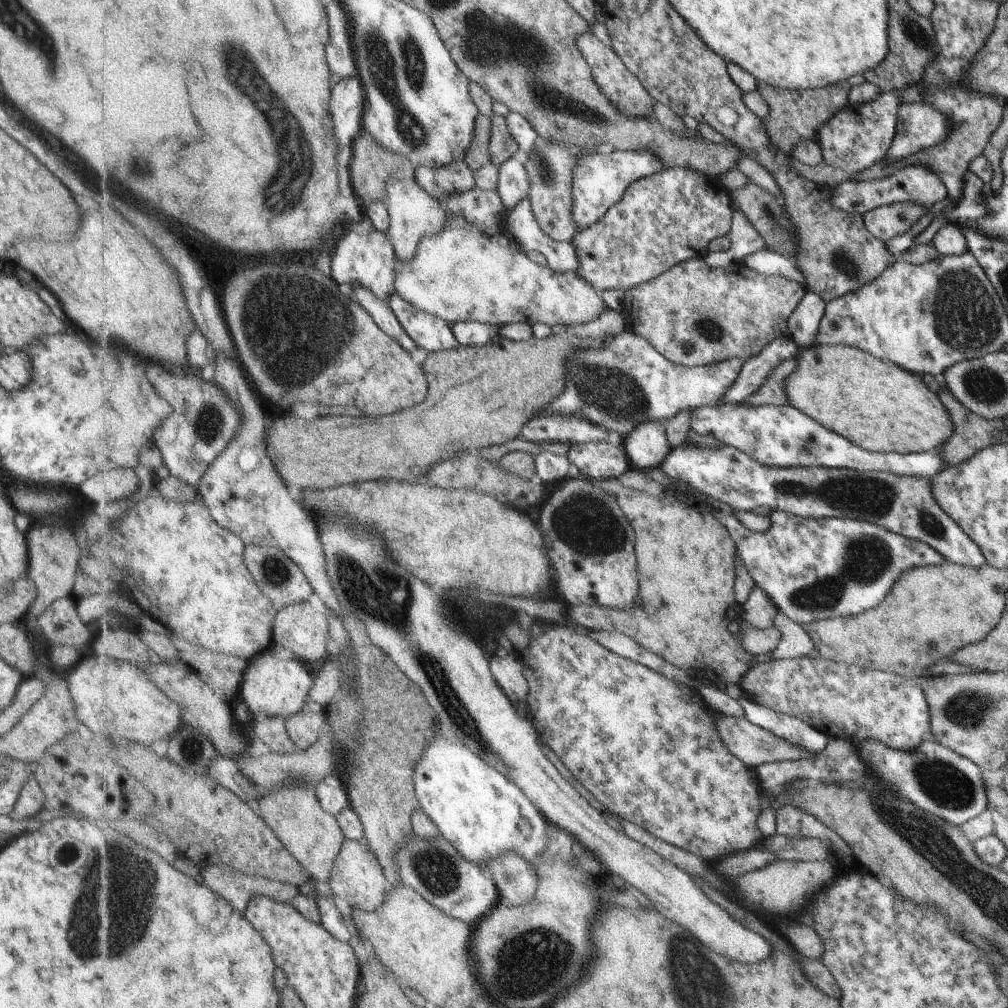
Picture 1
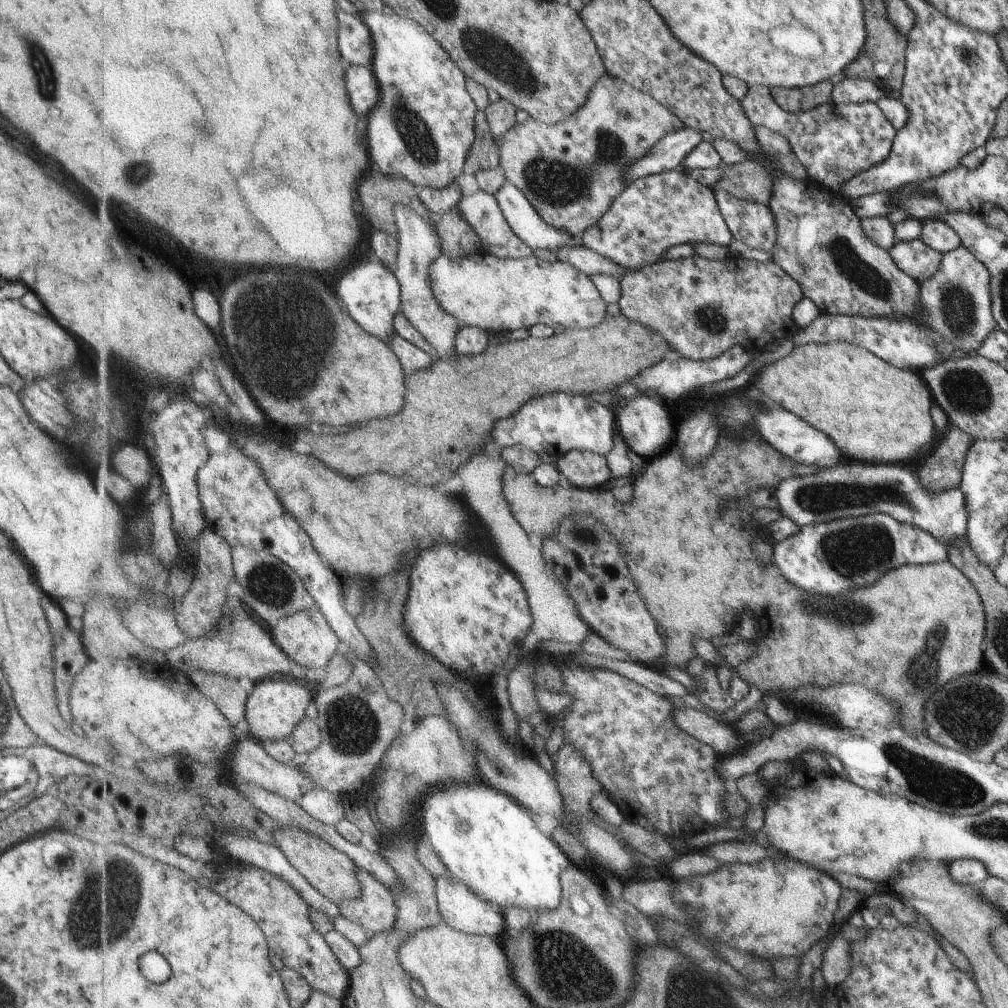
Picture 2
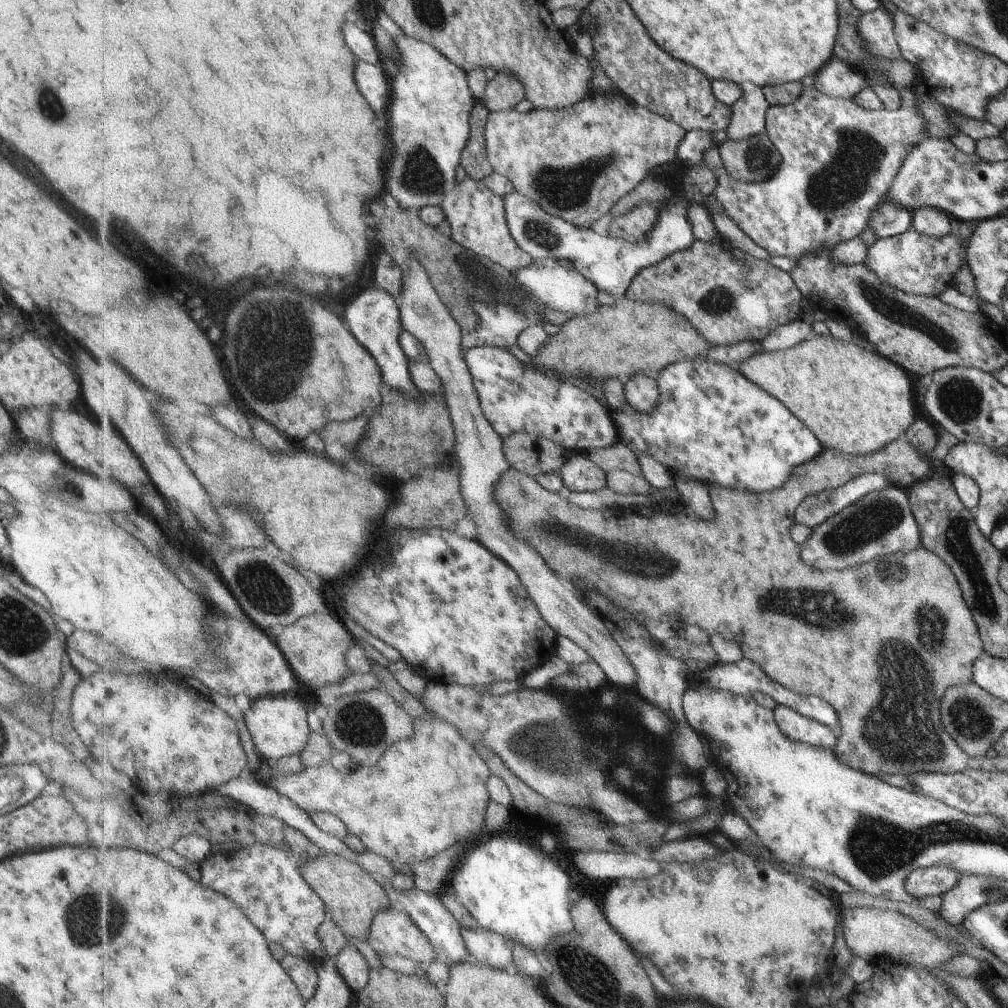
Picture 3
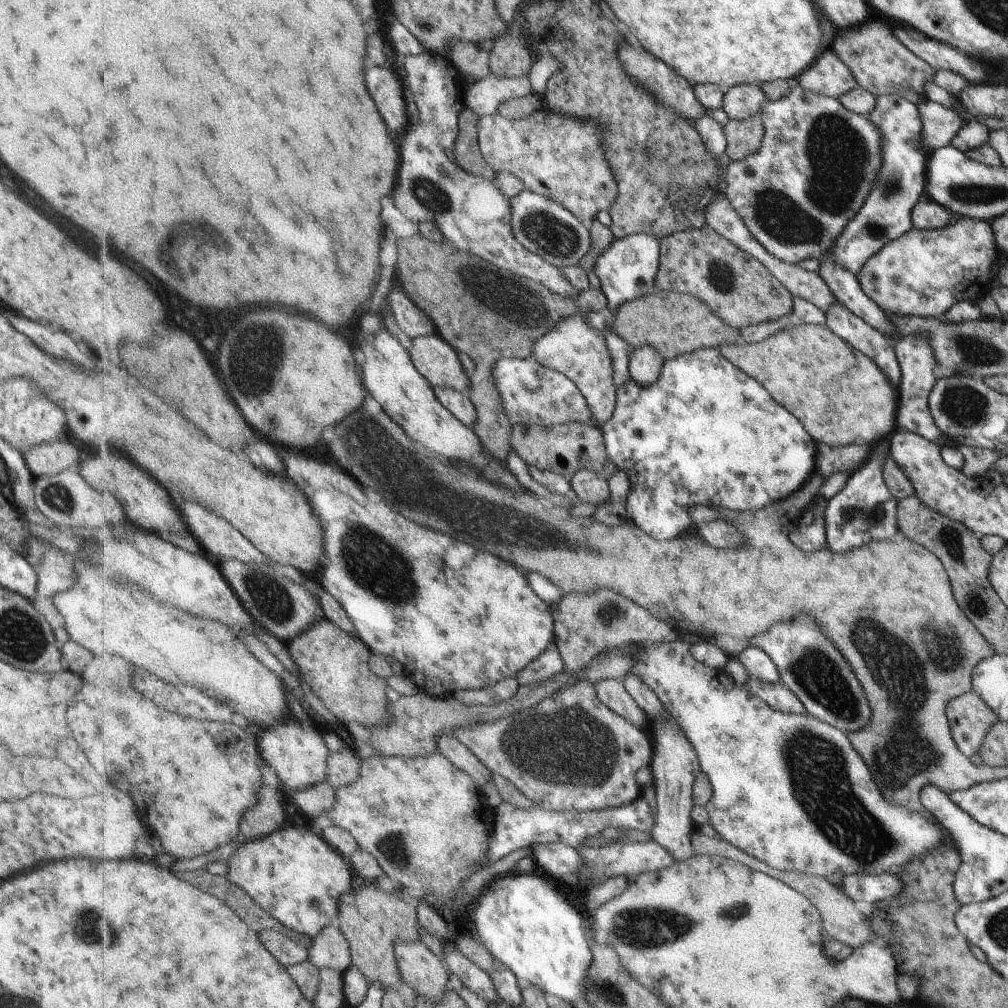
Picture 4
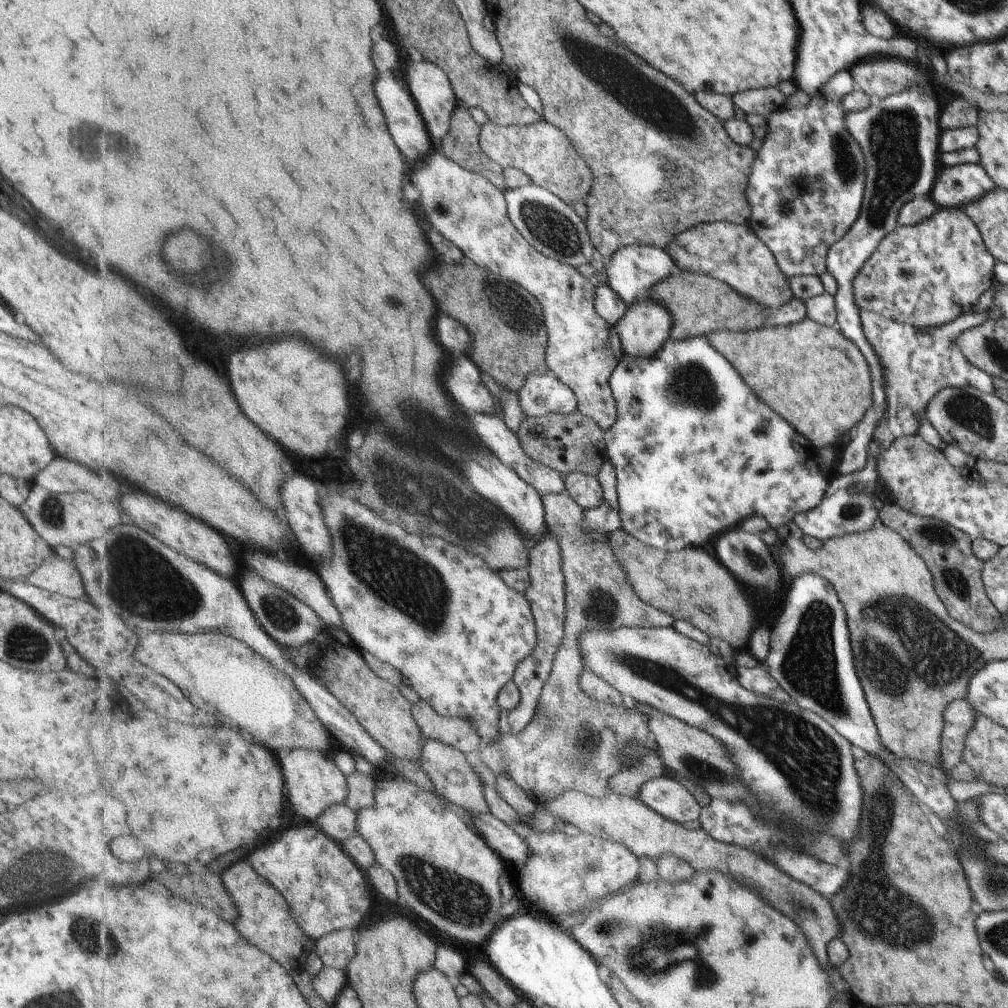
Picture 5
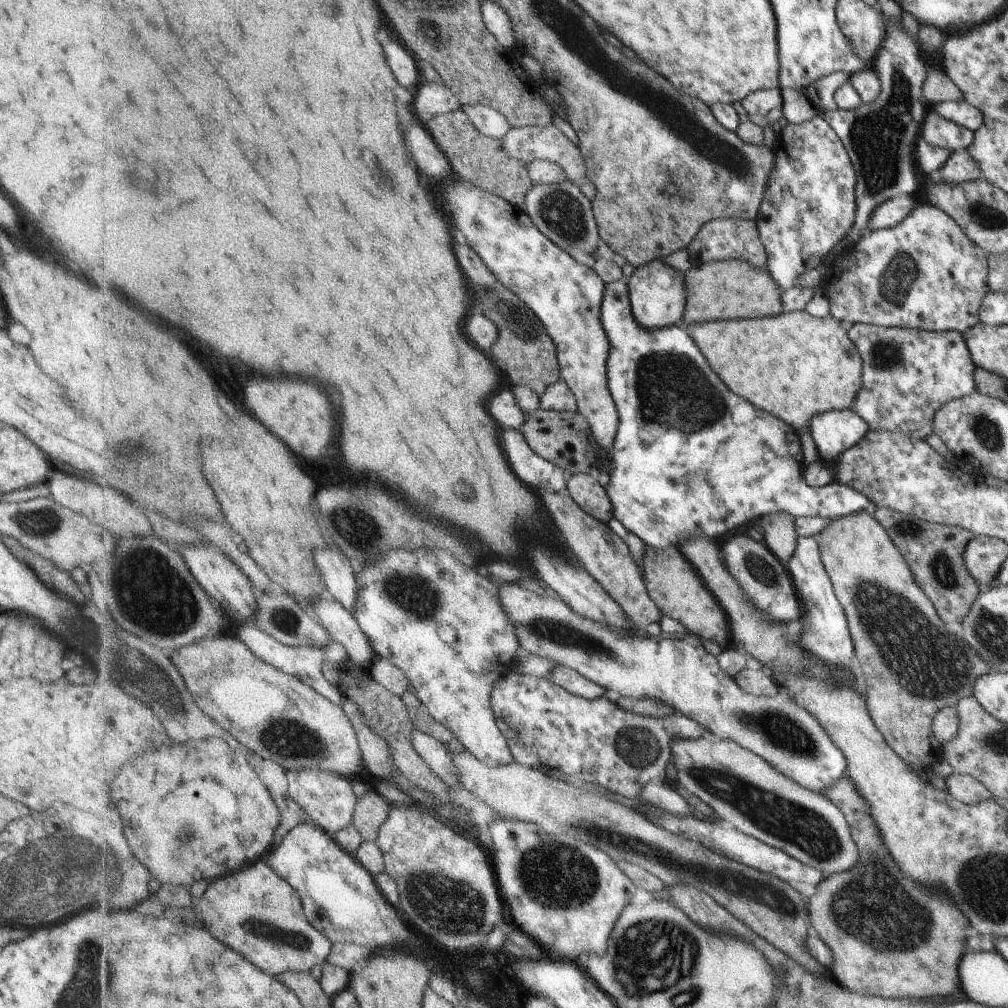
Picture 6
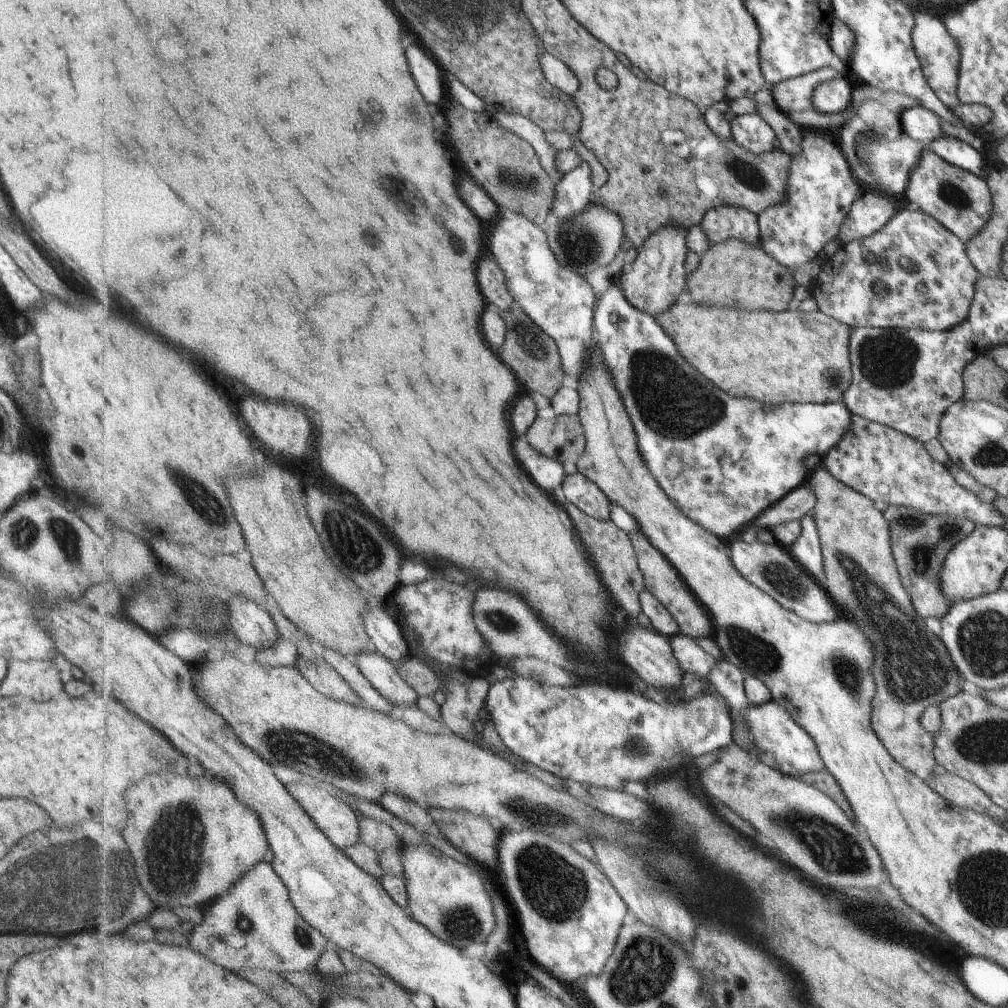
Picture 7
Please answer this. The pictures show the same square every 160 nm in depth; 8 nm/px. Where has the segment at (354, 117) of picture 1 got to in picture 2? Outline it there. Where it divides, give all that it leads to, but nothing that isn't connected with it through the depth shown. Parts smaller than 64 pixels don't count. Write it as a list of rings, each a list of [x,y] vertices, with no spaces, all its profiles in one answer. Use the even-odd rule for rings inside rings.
[[[351,66],[347,72],[347,84],[357,112],[369,114],[380,103],[382,90],[372,67]]]

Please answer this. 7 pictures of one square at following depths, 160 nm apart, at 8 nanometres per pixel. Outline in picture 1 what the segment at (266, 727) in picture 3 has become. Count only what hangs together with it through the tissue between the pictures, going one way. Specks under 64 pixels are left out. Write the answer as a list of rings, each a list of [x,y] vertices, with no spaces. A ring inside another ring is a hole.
[[[279,648],[265,650],[259,656],[249,660],[249,666],[242,683],[244,704],[254,719],[263,720],[267,716],[281,716],[286,720],[306,710],[309,692],[313,689],[313,676],[301,661],[285,654]]]

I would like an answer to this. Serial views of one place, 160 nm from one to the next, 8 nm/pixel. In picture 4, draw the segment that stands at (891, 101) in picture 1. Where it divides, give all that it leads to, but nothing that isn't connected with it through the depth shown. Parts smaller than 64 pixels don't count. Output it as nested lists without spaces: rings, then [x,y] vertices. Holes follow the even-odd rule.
[[[799,85],[793,88],[787,96],[776,101],[768,101],[767,104],[764,104],[762,106],[762,119],[763,142],[761,143],[760,149],[757,149],[757,152],[754,152],[754,154],[746,156],[743,160],[730,160],[729,165],[727,166],[726,197],[731,201],[735,210],[742,216],[750,233],[762,244],[762,247],[772,257],[786,263],[805,262],[805,260],[811,260],[815,257],[816,261],[820,262],[817,274],[829,287],[831,294],[835,298],[835,302],[847,307],[855,316],[861,318],[863,322],[866,322],[871,328],[879,331],[882,335],[891,335],[894,332],[894,324],[888,319],[887,314],[885,314],[870,298],[867,298],[866,294],[863,294],[861,287],[858,285],[857,278],[849,271],[844,271],[841,267],[838,267],[832,261],[828,260],[830,246],[835,240],[836,235],[838,235],[849,220],[857,214],[857,211],[861,208],[865,197],[869,194],[869,191],[875,182],[881,164],[881,141],[877,126],[875,126],[875,124],[873,124],[866,116],[858,115],[847,110],[838,99],[811,92]],[[927,100],[915,106],[918,108],[922,124],[921,148],[927,147],[928,152],[949,145],[966,123],[965,120],[970,118],[960,102],[957,110]]]

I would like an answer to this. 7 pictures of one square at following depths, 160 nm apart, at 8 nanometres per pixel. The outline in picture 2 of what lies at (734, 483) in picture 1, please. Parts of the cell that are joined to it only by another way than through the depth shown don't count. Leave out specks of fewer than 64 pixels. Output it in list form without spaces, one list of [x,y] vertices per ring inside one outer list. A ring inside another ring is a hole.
[[[863,463],[840,464],[837,467],[821,468],[815,474],[807,476],[793,476],[775,486],[773,501],[779,504],[782,517],[791,520],[795,525],[808,526],[813,524],[827,524],[837,519],[855,518],[865,514],[887,514],[889,518],[915,526],[919,530],[925,530],[944,546],[966,541],[966,502],[959,488],[943,490],[943,492],[931,492],[927,486],[923,486],[920,476],[903,467],[903,463]]]

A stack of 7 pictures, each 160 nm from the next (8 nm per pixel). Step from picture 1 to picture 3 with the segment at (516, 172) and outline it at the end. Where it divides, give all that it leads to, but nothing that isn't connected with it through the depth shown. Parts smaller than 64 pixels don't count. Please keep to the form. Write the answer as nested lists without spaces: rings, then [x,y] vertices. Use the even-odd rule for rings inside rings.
[[[518,191],[505,196],[504,201],[511,235],[533,260],[540,262],[541,259],[547,258],[567,259],[585,278],[593,282],[599,291],[611,295],[616,300],[625,297],[631,284],[643,270],[659,265],[659,262],[681,250],[691,248],[696,240],[689,222],[689,206],[681,206],[679,196],[665,199],[669,206],[663,208],[663,214],[659,216],[659,222],[655,224],[655,230],[651,230],[649,238],[645,238],[639,244],[615,236],[601,236],[595,234],[593,230],[579,227],[559,216],[551,216],[537,202]]]

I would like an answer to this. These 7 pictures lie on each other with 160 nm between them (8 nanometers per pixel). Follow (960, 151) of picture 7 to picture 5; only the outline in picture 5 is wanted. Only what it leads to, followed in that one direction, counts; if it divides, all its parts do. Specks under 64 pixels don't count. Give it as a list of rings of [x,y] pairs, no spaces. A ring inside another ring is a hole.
[[[966,163],[953,166],[940,166],[933,180],[929,198],[938,208],[958,208],[969,206],[971,202],[979,202],[987,193],[993,193],[996,183],[986,172],[986,168],[978,163]]]

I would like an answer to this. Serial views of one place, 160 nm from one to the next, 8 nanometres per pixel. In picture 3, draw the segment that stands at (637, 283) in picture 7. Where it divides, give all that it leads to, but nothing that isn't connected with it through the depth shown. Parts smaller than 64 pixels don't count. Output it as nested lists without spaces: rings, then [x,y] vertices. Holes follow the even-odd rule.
[[[635,374],[635,378],[625,384],[627,403],[637,412],[653,412],[661,399],[659,386],[658,377]]]

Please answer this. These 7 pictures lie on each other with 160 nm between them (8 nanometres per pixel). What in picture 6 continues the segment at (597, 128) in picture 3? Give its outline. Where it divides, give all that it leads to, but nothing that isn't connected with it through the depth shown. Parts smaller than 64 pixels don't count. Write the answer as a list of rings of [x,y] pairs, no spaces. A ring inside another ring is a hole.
[[[553,125],[544,127],[515,127],[499,142],[500,149],[503,149],[504,153],[509,153],[520,161],[551,161],[564,168],[568,176],[567,181],[580,184],[585,180],[587,166],[585,166],[585,160],[583,160],[583,155],[579,152],[579,148],[565,136],[563,130],[559,130],[559,128]]]

